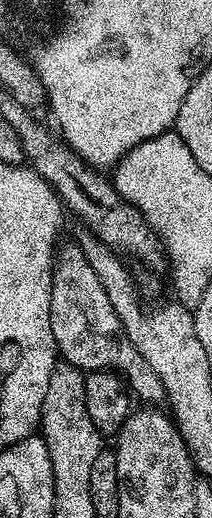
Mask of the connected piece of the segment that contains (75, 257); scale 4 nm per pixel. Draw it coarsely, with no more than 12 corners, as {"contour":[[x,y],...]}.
{"contour":[[80,246],[58,251],[51,330],[82,372],[107,370],[136,401],[163,380],[125,337]]}

